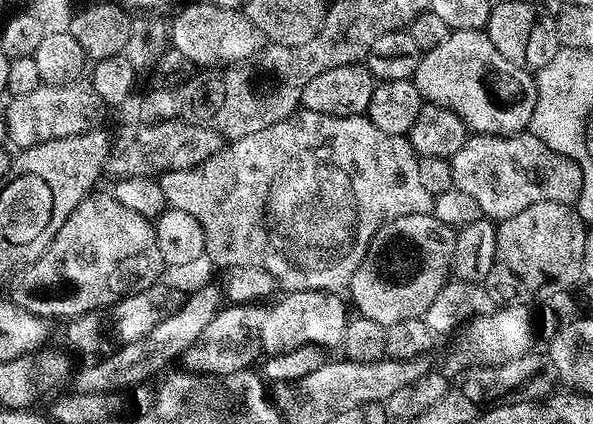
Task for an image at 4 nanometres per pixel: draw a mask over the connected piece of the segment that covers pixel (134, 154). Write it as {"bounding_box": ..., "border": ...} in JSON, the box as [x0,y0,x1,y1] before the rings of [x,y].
{"bounding_box":[103,120,223,179],"border":[[[133,120],[130,126],[121,126],[117,130],[117,135],[112,136],[108,143],[108,150],[105,156],[103,170],[106,175],[110,174],[110,179],[130,178],[131,176],[147,176],[157,178],[167,172],[183,172],[183,168],[195,168],[203,164],[211,156],[220,152],[223,145],[221,134],[194,122],[143,122]]]}

